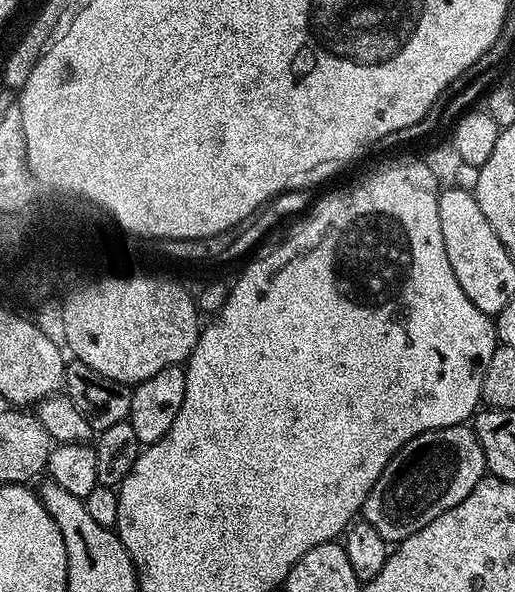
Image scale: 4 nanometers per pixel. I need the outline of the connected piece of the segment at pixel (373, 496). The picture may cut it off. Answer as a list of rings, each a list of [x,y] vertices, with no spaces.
[[[458,424],[429,430],[401,446],[389,466],[385,466],[363,504],[362,519],[383,540],[404,540],[409,534],[417,534],[421,526],[429,526],[445,510],[460,504],[486,472],[485,454],[475,437],[474,427]]]

